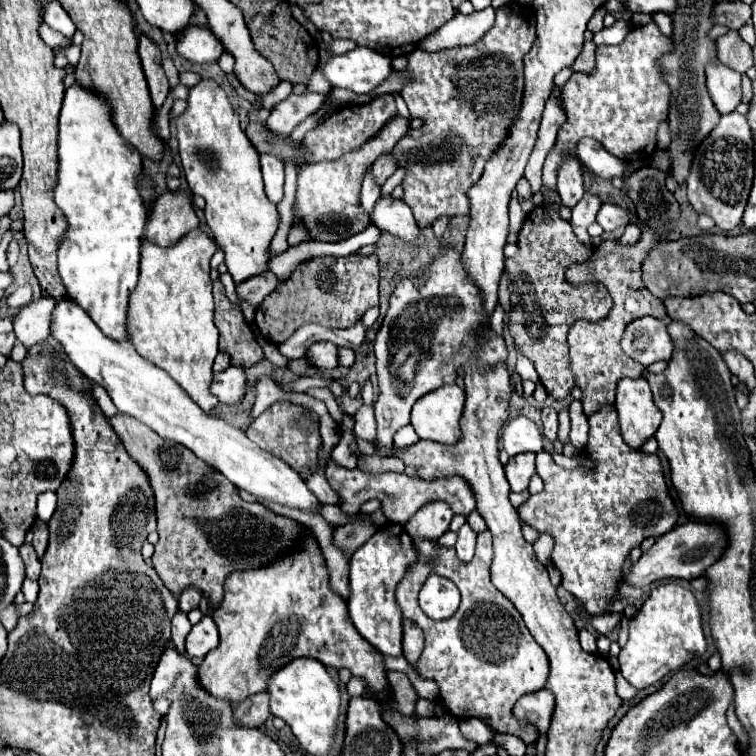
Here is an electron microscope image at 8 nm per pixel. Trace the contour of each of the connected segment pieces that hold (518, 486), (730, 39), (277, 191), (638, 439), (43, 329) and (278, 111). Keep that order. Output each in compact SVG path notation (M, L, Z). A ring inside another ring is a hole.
M520 453L520 455L510 457L510 461L504 469L506 469L506 479L508 479L512 491L520 493L520 491L528 489L528 481L530 481L532 473L536 471L534 459L536 459L536 453Z
M730 31L728 35L718 37L716 47L722 65L738 73L746 73L752 67L752 47L738 35L738 31Z
M260 155L264 189L272 203L280 203L284 195L284 163L274 155Z
M622 379L616 389L616 411L620 419L622 439L640 449L660 427L662 413L654 405L646 379ZM644 387L644 389L640 389ZM644 395L644 401L642 401Z
M42 297L22 307L14 317L14 333L26 349L36 345L38 341L44 341L50 333L50 311L54 311L54 305L54 299Z
M304 91L300 95L292 93L282 103L278 103L278 107L272 109L272 115L268 117L266 125L274 135L290 135L292 129L308 115L316 113L324 101L326 97L320 93L312 91Z

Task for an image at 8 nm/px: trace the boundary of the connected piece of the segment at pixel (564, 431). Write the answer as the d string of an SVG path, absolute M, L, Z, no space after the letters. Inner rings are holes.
M563 409L558 413L558 421L558 439L562 442L562 444L566 444L570 441L570 416L568 409Z

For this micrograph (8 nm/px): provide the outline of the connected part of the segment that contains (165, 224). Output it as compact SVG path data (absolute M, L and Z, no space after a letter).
M166 191L156 199L148 215L144 237L150 243L168 247L196 227L198 227L198 217L190 193Z

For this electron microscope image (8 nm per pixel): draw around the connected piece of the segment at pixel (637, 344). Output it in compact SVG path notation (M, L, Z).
M640 317L640 319L634 319L634 323L630 323L622 335L622 351L626 355L630 355L634 361L642 363L644 367L656 363L656 361L668 361L670 355L672 355L672 339L670 335L666 333L666 325L664 321L660 319L654 319L654 317Z

